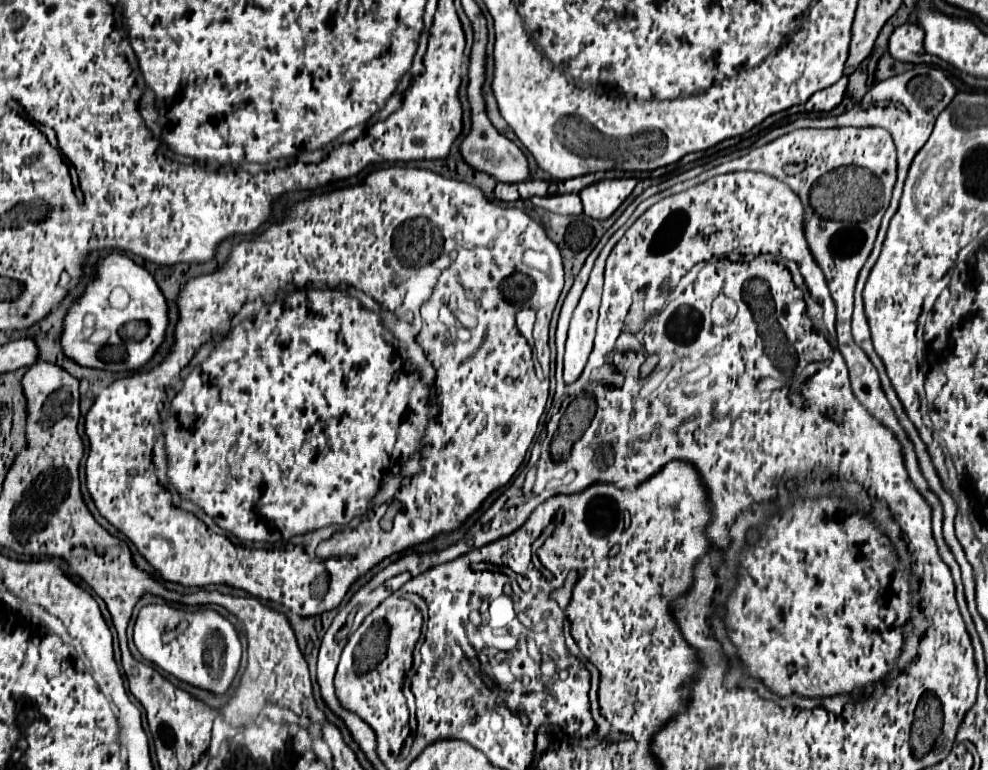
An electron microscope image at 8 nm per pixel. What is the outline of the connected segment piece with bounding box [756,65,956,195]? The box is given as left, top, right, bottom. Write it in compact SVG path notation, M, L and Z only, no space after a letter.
M916 65L914 69L910 69L906 73L900 73L896 77L890 77L890 79L878 83L876 87L872 87L864 95L864 99L852 111L842 113L838 117L798 118L796 121L792 121L792 123L768 130L756 142L756 147L765 145L781 137L784 133L792 131L792 129L798 129L798 127L844 127L844 125L854 125L854 127L868 127L868 125L870 127L884 127L886 131L892 133L894 145L898 149L898 181L894 185L894 195L900 195L904 179L906 179L906 171L908 171L914 155L928 141L938 113L942 109L946 109L946 105L954 99L954 95L956 95L956 87L944 75L942 69L932 67L932 65Z

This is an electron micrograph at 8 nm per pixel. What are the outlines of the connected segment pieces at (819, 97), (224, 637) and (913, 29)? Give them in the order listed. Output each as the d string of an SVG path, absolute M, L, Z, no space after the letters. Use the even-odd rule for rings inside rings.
M842 77L838 83L830 85L830 89L822 89L814 93L814 97L810 97L808 101L810 111L832 111L836 105L840 105L846 85L848 85L848 77Z
M166 603L144 605L134 625L134 643L144 659L156 663L166 673L214 693L224 693L230 687L242 657L242 645L234 625L218 611L206 607L198 611L182 611ZM180 621L188 623L186 629L178 633L170 643L164 643L164 631L176 629Z
M904 23L904 25L896 27L894 33L890 35L888 51L894 59L898 59L902 63L920 63L918 59L920 59L920 55L924 55L922 39L924 39L922 27L914 25L914 23Z

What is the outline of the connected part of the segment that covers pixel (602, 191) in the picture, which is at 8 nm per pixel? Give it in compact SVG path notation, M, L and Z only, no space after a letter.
M604 179L582 189L580 199L584 203L584 213L594 219L608 219L632 193L634 187L636 179Z

